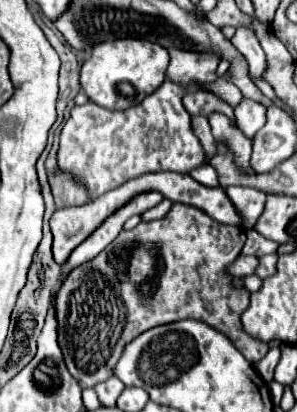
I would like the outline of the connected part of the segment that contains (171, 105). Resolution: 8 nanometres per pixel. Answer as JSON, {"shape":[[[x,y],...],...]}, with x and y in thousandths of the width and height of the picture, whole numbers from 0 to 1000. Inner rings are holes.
{"shape":[[[559,192],[539,216],[498,231],[478,250],[418,269],[377,269],[310,245],[290,255],[256,255],[236,269],[202,328],[195,410],[269,430],[296,464],[330,478],[404,454],[418,439],[492,420],[633,420],[687,400],[694,381],[633,303],[640,279],[620,279],[613,231],[620,216]]]}

